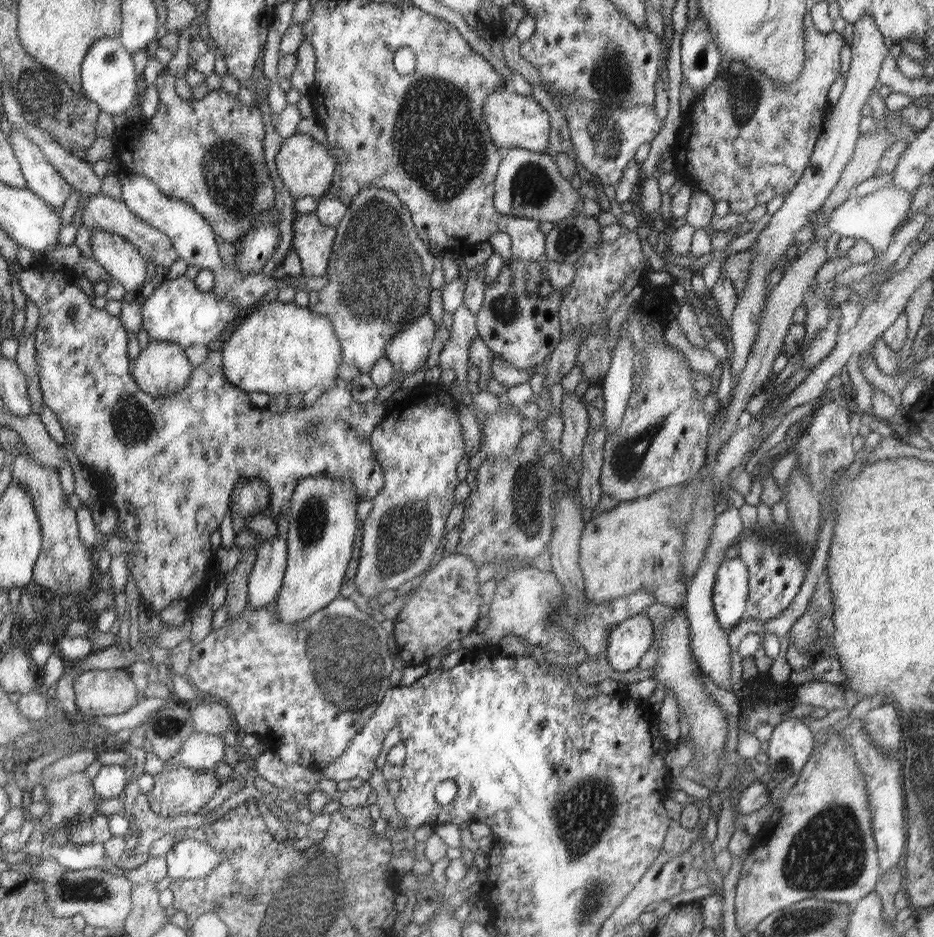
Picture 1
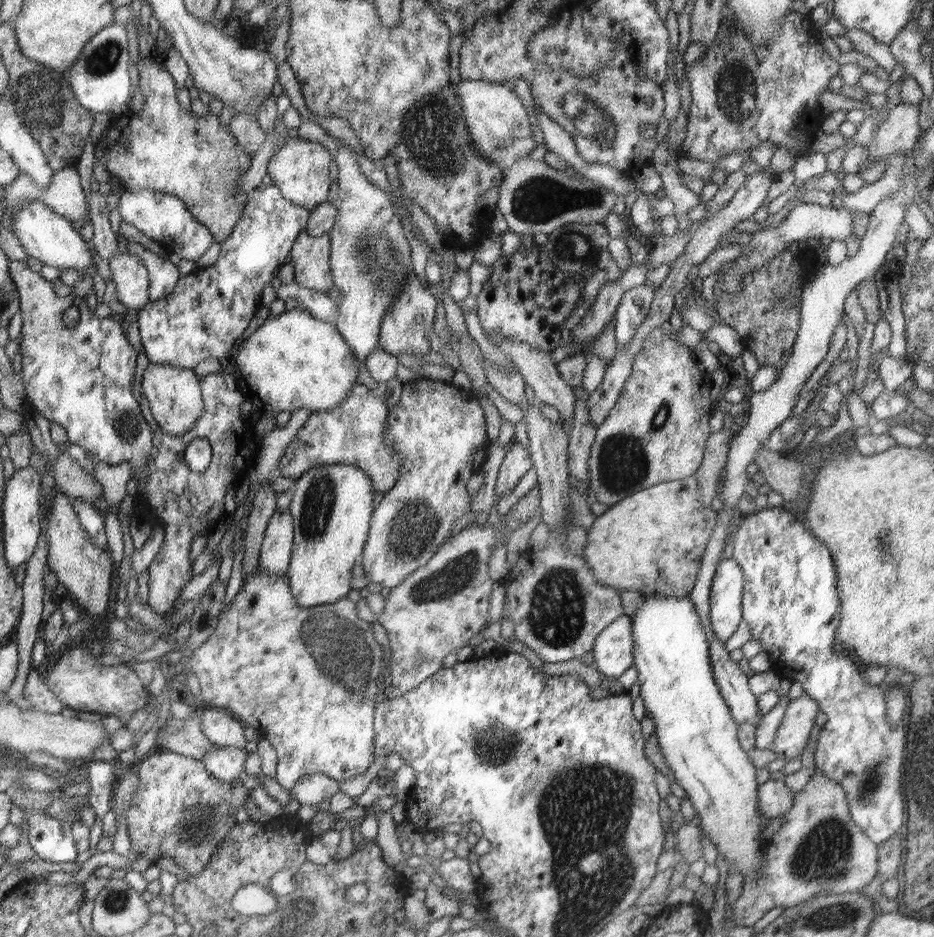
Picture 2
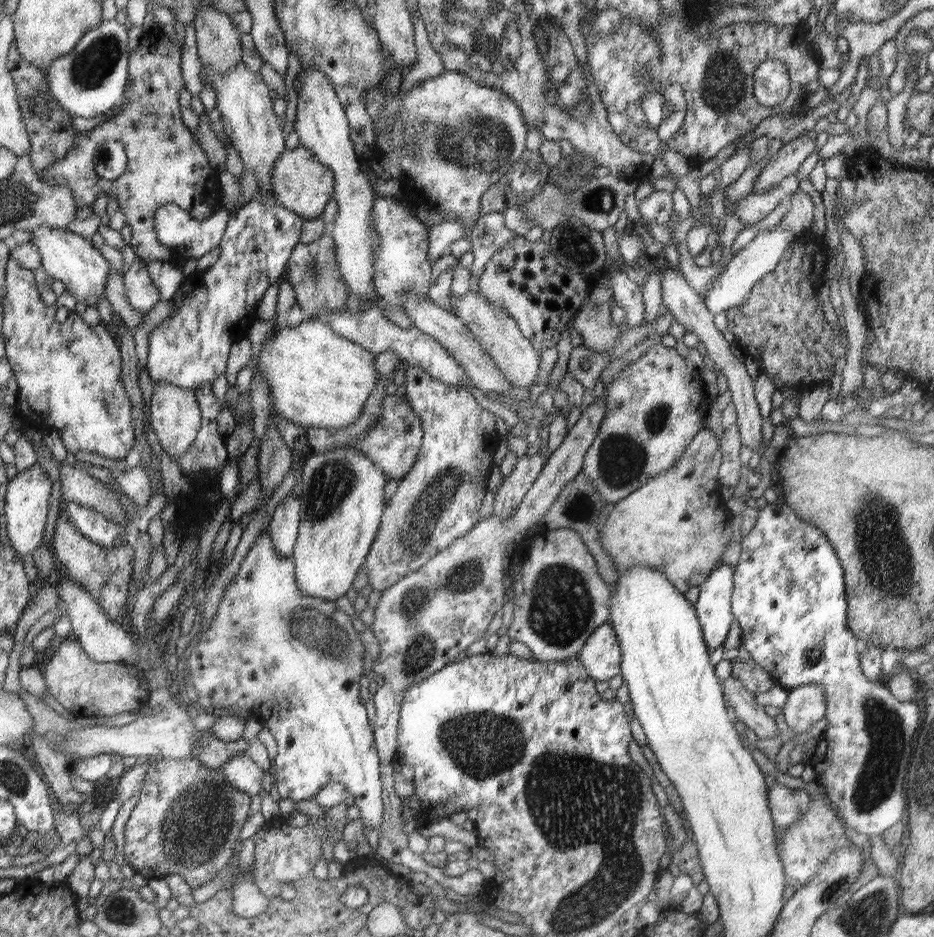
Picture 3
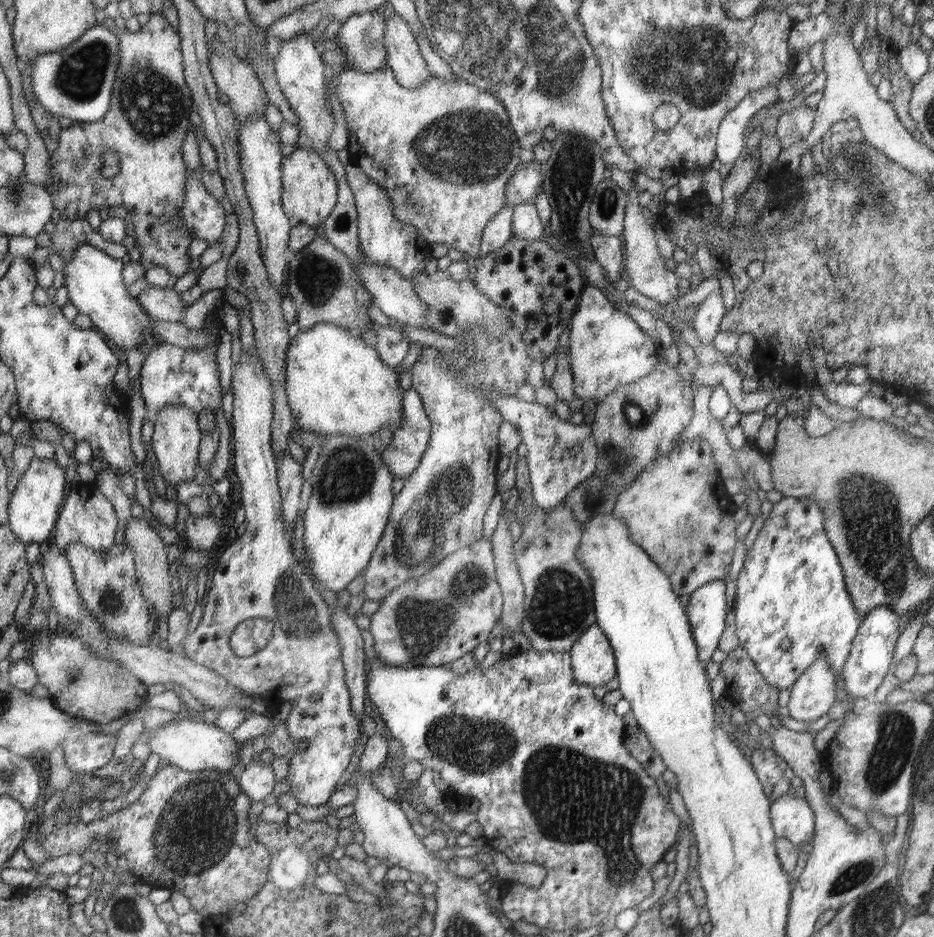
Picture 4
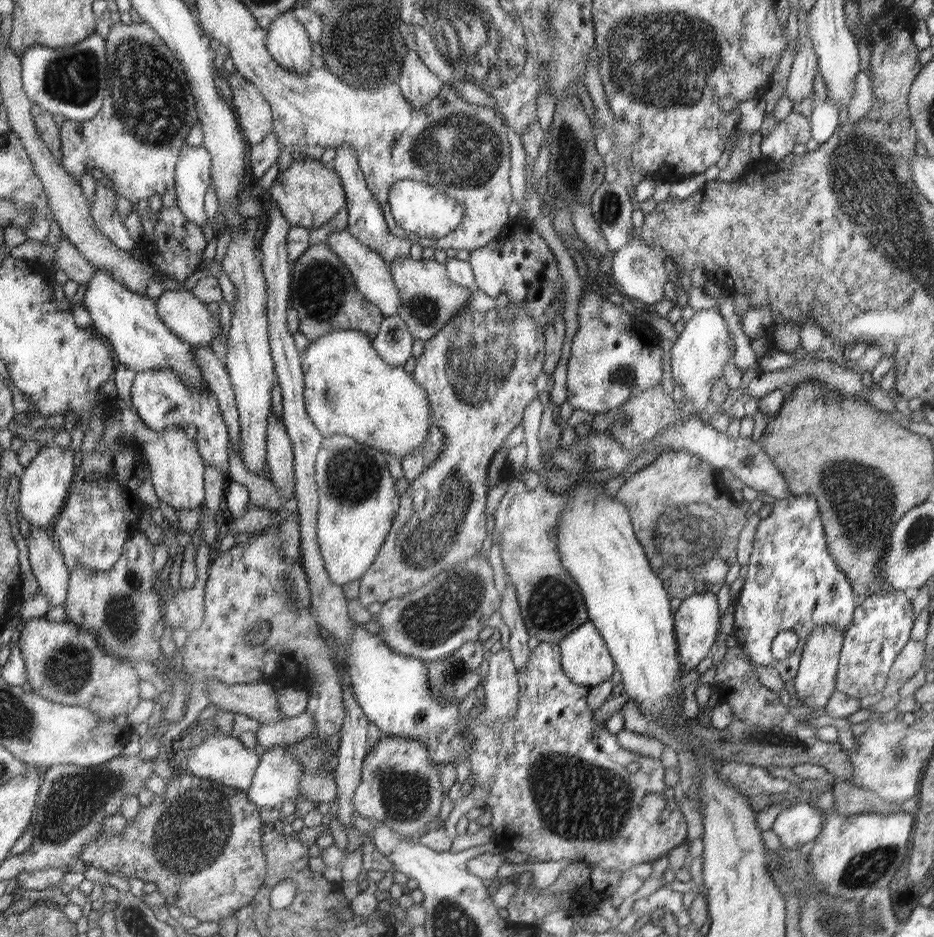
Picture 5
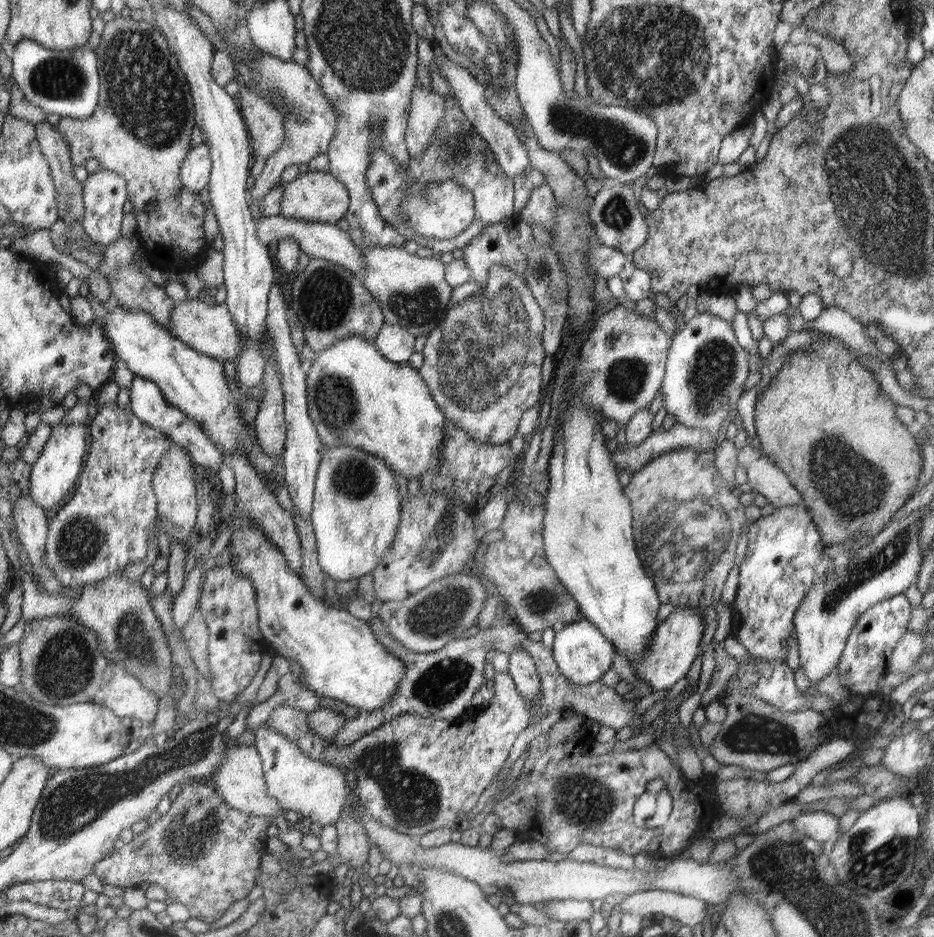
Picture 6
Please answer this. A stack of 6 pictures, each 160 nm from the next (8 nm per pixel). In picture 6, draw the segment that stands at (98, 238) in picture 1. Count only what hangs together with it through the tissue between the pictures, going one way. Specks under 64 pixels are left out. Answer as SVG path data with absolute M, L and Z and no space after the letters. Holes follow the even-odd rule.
M185 298L180 302L175 302L173 314L171 314L170 331L176 339L181 339L194 350L210 355L210 358L218 359L222 363L227 360L235 362L237 356L243 352L242 335L238 334L238 325L230 314L229 307L224 303L209 306L198 298Z

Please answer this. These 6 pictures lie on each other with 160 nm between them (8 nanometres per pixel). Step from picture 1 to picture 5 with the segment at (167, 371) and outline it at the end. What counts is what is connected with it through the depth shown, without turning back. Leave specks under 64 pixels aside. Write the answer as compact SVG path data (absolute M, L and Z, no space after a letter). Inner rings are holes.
M118 398L111 406L111 414L104 422L102 443L109 446L120 435L133 436L142 447L150 469L150 480L159 500L172 506L174 510L192 509L204 502L205 461L198 450L197 442L185 433L185 428L167 428L164 432L154 432L132 411L132 408Z

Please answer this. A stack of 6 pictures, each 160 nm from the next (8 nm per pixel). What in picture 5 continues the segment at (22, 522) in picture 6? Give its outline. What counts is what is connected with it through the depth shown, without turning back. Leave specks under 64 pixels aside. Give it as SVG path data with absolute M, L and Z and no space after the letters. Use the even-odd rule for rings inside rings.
M30 527L28 558L39 589L48 598L50 606L65 606L70 571L64 563L57 542L51 539L50 531Z

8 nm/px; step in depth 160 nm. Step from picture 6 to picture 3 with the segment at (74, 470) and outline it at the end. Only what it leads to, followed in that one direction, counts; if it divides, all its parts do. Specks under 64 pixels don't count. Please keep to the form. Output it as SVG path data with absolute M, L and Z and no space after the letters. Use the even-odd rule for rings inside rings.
M40 463L19 472L9 482L9 492L6 493L6 522L8 523L10 543L18 555L32 555L32 552L42 544L52 489L52 481Z

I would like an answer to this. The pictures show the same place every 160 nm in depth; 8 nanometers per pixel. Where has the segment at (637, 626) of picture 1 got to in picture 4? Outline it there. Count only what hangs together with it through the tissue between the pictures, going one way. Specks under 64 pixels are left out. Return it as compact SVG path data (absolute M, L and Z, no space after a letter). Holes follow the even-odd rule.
M596 622L574 642L569 653L576 682L602 686L617 676L610 641Z

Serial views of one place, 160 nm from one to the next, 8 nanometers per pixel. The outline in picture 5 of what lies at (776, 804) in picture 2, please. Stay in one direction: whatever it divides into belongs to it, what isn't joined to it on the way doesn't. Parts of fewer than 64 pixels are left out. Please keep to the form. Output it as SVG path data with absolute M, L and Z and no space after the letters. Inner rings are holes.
M810 802L798 803L780 812L771 829L787 849L798 849L812 842L823 829L822 812Z

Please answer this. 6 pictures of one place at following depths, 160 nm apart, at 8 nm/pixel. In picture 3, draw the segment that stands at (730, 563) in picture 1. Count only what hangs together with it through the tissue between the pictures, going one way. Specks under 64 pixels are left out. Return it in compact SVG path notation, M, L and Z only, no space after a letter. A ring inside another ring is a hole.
M721 564L698 586L700 597L694 609L711 652L724 645L730 624L735 620L731 610L734 572L734 568Z

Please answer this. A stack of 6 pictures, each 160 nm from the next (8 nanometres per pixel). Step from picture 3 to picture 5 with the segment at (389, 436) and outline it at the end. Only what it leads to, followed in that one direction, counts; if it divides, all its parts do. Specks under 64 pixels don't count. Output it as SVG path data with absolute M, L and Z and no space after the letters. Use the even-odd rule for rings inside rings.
M434 424L423 446L401 459L404 476L408 481L420 477L441 456L446 445L446 434Z

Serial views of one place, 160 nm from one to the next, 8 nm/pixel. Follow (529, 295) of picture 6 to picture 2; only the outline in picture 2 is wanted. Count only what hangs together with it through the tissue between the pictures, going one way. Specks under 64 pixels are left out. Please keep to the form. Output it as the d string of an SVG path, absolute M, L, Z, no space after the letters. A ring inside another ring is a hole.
M417 378L403 383L399 402L391 408L387 441L399 450L402 473L392 490L385 493L374 514L368 530L368 542L362 552L362 568L368 582L392 589L400 585L410 574L425 566L432 554L444 545L444 538L458 518L469 521L473 515L470 507L470 492L466 484L470 476L482 472L488 456L490 440L486 433L486 415L482 401L470 391L437 379Z

